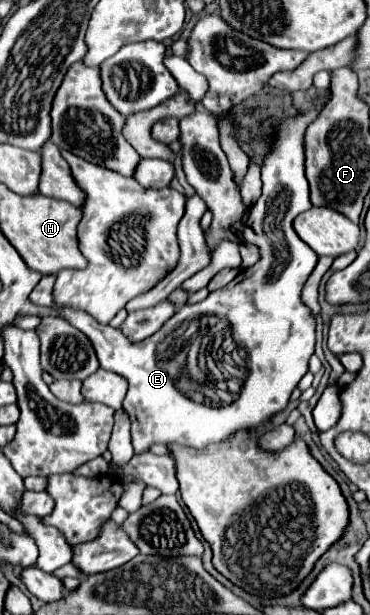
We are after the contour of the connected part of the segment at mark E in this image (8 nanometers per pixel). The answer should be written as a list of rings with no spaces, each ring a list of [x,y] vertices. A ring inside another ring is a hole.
[[[331,91],[317,93],[311,99],[309,111],[299,111],[295,117],[285,117],[275,127],[273,143],[261,167],[263,193],[251,207],[249,221],[243,229],[245,241],[255,243],[261,249],[261,259],[253,267],[243,269],[241,275],[229,283],[229,287],[209,293],[209,297],[201,303],[183,305],[177,315],[173,315],[161,327],[161,331],[139,343],[131,343],[119,329],[113,329],[111,325],[97,323],[85,311],[61,309],[63,317],[91,339],[101,367],[127,379],[129,391],[123,401],[123,409],[131,417],[135,453],[147,453],[151,445],[157,443],[179,443],[201,449],[211,443],[225,441],[241,429],[257,433],[265,427],[265,423],[271,421],[273,415],[281,413],[289,405],[293,389],[309,371],[309,357],[315,349],[315,319],[309,313],[309,307],[301,301],[301,287],[311,275],[319,257],[307,243],[299,239],[293,229],[293,219],[311,209],[309,183],[305,179],[305,131],[325,109],[329,95]],[[227,397],[233,399],[231,405],[223,401]]]

